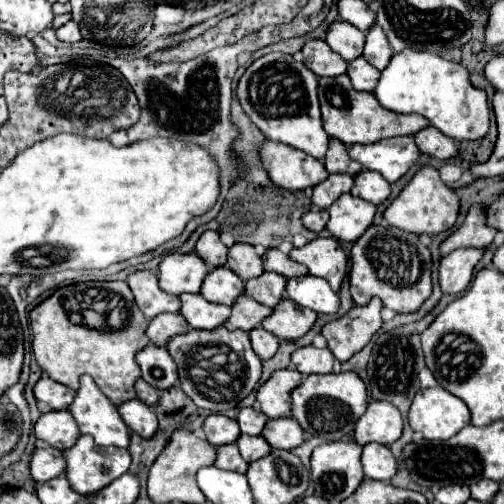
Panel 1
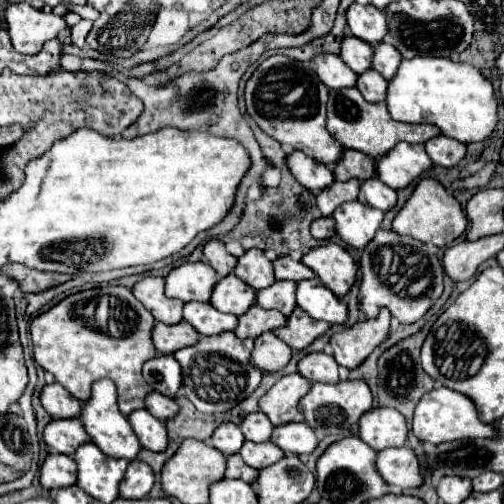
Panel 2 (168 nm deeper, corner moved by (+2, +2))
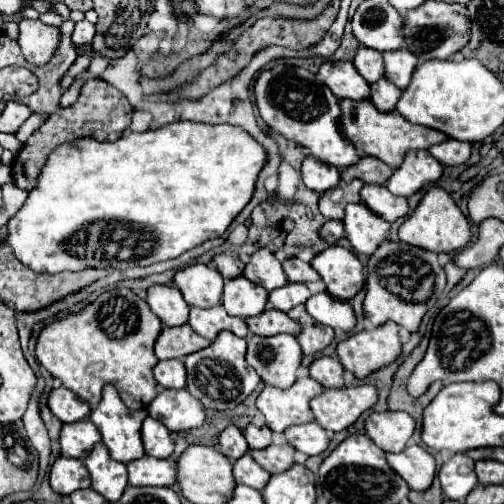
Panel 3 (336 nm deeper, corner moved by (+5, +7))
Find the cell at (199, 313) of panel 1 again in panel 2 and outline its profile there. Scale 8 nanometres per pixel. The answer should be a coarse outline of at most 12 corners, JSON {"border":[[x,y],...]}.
{"border":[[187,302],[183,318],[201,334],[235,330],[237,318],[209,302]]}

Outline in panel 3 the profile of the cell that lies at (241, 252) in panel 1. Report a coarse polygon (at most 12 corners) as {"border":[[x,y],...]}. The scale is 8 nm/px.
{"border":[[264,247],[242,275],[266,291],[288,283],[280,261]]}

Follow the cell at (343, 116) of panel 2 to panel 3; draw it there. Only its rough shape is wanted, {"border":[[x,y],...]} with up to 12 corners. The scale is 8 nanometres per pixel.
{"border":[[340,99],[340,127],[360,155],[392,169],[406,151],[448,139],[370,99]]}

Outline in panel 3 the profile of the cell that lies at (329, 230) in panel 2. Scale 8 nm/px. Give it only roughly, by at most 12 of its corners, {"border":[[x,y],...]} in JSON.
{"border":[[334,219],[320,227],[318,235],[330,245],[344,237],[342,223]]}

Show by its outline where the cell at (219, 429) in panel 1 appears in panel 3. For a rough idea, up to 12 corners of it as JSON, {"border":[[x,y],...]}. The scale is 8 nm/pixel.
{"border":[[228,425],[220,437],[220,451],[238,459],[248,443],[236,425]]}

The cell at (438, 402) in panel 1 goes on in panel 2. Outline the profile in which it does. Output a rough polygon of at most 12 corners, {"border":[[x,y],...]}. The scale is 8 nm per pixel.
{"border":[[441,386],[419,400],[421,442],[495,438],[469,396]]}

